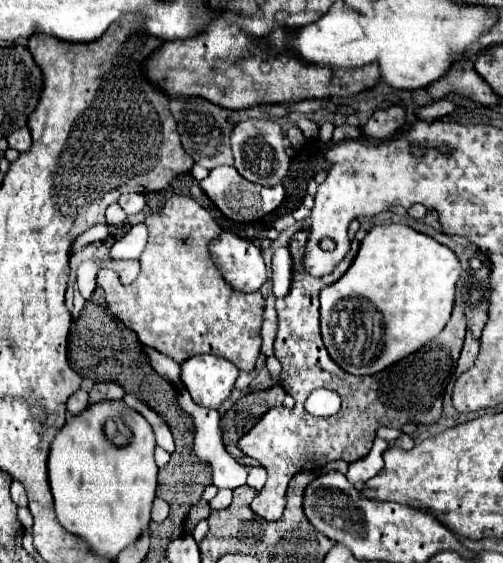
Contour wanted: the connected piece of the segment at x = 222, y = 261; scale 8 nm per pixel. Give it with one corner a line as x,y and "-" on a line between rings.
222,232
210,244
210,252
226,282
240,292
256,292
268,280
262,254
248,240

